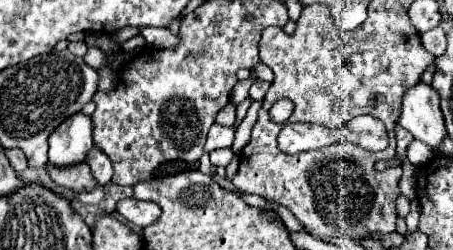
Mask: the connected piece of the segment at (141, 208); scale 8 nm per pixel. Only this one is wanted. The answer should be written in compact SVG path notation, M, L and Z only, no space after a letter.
M132 197L118 203L118 213L122 213L128 223L134 223L138 227L148 227L158 221L160 207L154 201L138 201Z

